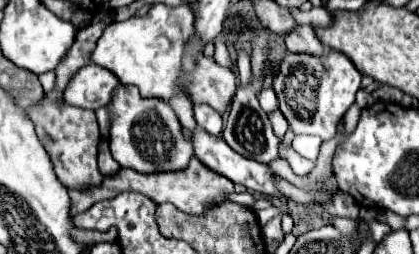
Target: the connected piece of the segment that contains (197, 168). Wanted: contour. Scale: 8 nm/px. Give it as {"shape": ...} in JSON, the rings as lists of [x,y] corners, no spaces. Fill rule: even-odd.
{"shape":[[[193,157],[189,167],[183,169],[183,171],[177,171],[177,173],[171,171],[171,173],[143,175],[143,173],[135,173],[131,169],[121,169],[115,177],[105,177],[99,187],[91,187],[87,191],[69,189],[69,195],[71,195],[71,201],[73,201],[71,213],[77,215],[77,213],[89,209],[93,203],[109,199],[109,197],[115,197],[117,193],[123,193],[123,191],[139,191],[139,193],[147,195],[149,199],[153,199],[155,203],[173,203],[179,211],[189,213],[189,215],[203,215],[203,213],[207,213],[207,209],[213,209],[215,205],[227,201],[227,197],[231,193],[235,193],[233,183],[227,177],[223,177],[219,173],[213,173],[211,169],[203,167],[201,161],[197,161]]]}

